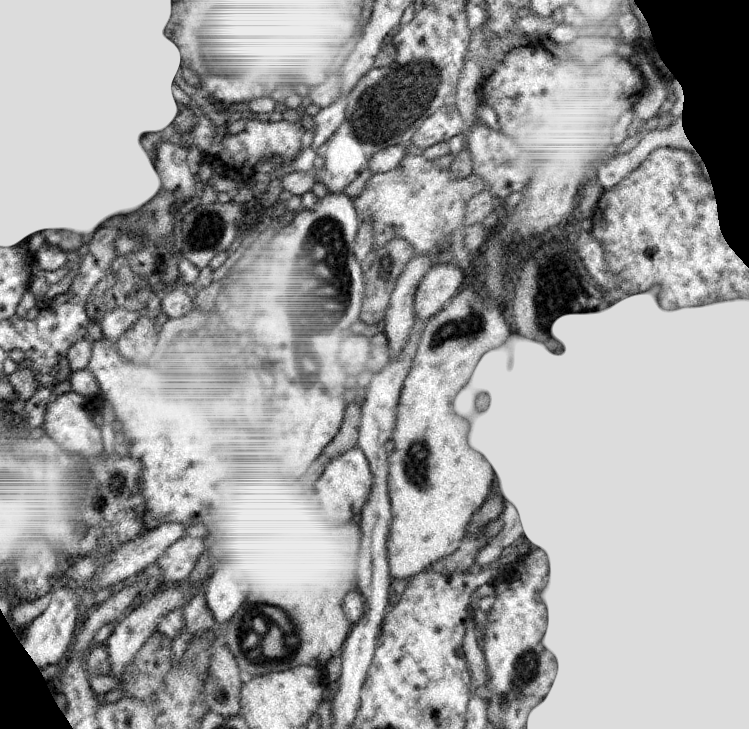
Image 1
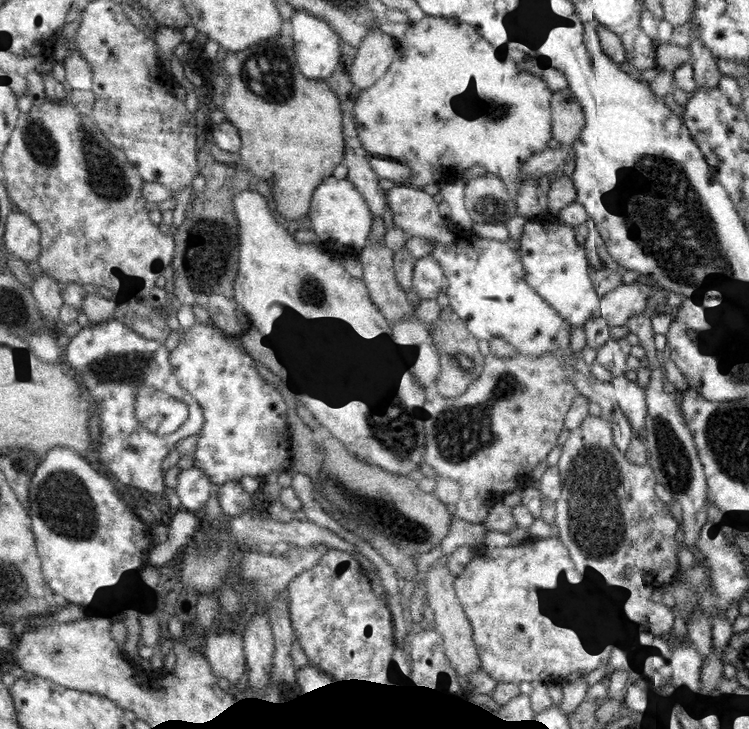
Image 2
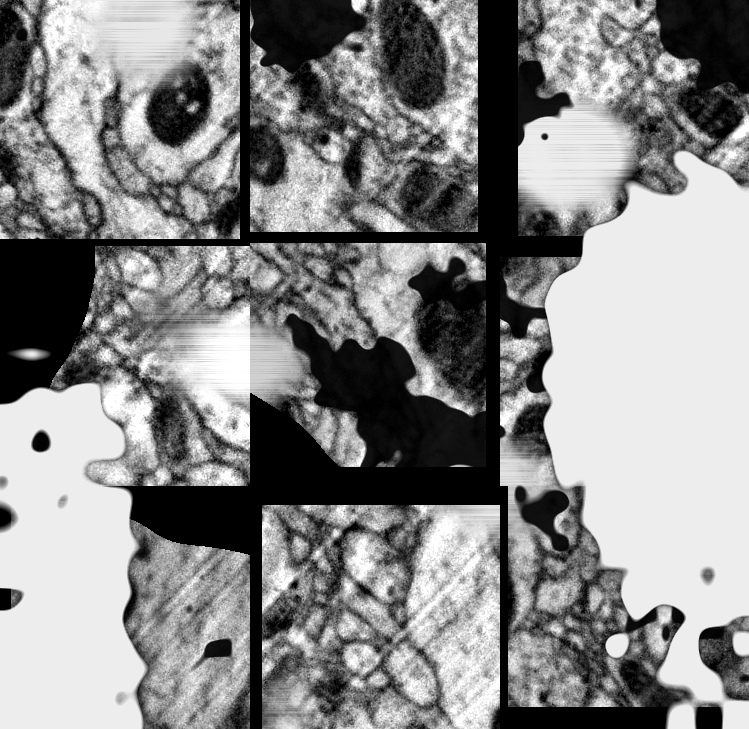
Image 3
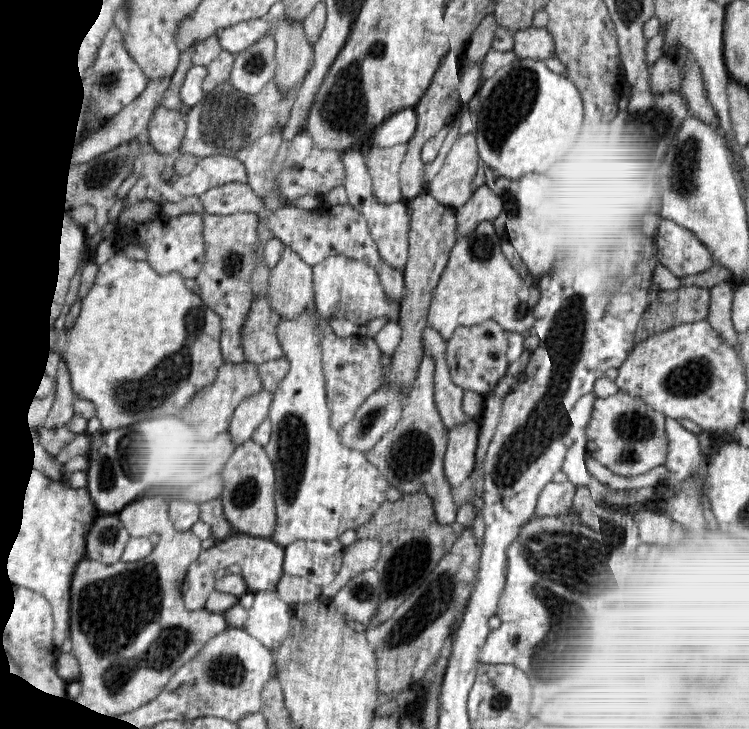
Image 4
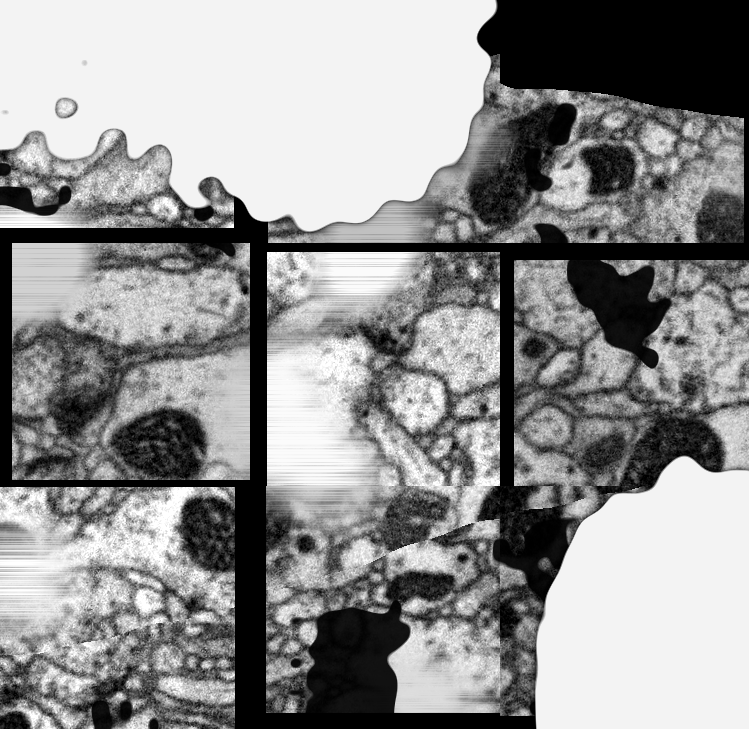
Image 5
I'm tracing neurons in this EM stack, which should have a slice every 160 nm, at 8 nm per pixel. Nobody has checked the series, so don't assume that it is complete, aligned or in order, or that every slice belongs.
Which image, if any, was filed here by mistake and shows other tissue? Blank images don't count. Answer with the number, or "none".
4

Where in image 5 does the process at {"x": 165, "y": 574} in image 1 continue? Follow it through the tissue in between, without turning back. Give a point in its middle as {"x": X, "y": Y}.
{"x": 547, "y": 428}

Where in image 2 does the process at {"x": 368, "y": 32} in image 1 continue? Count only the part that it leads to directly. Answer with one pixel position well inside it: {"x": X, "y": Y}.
{"x": 630, "y": 398}

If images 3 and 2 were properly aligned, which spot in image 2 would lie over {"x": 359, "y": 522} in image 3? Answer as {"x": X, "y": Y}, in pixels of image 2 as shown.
{"x": 315, "y": 195}

